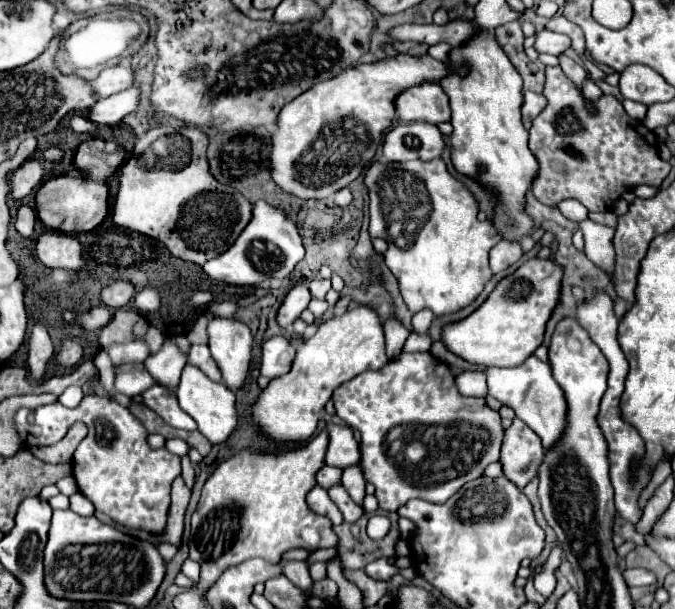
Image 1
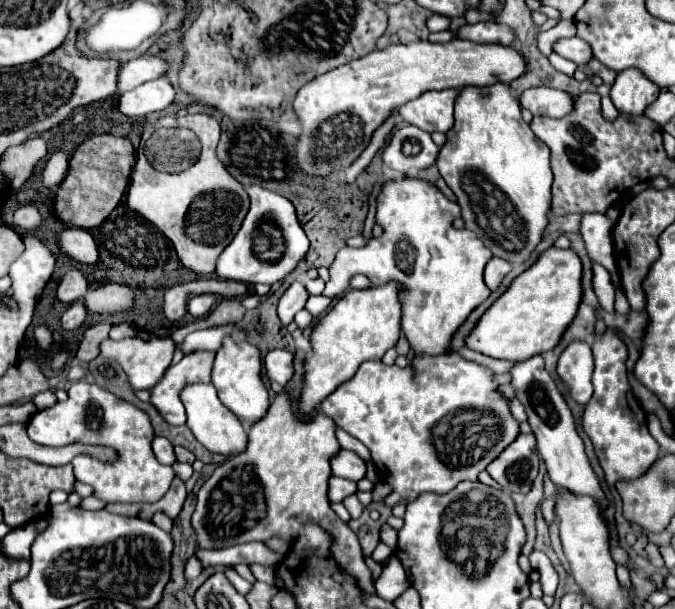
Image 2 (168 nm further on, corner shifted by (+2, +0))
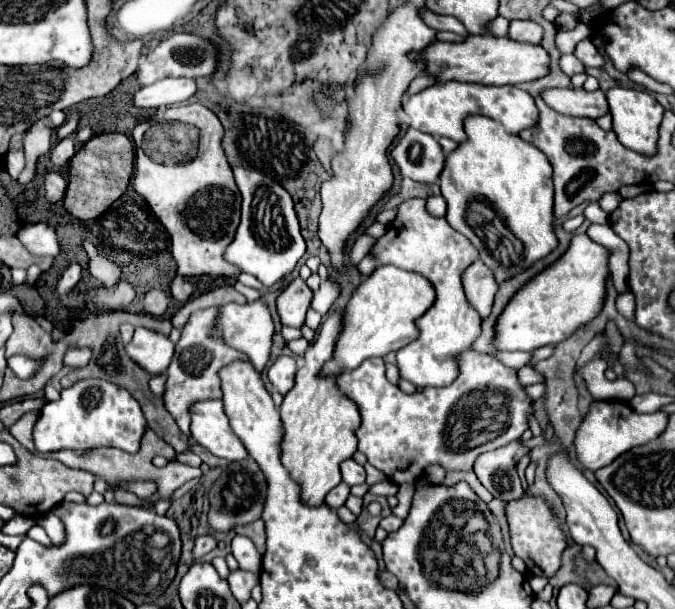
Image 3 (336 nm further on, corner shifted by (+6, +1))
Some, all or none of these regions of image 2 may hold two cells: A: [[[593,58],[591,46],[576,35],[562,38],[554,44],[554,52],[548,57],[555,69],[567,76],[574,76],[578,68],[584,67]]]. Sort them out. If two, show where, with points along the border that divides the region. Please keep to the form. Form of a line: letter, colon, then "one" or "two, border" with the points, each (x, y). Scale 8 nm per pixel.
A: two, border (554, 51), (570, 59), (578, 67)

